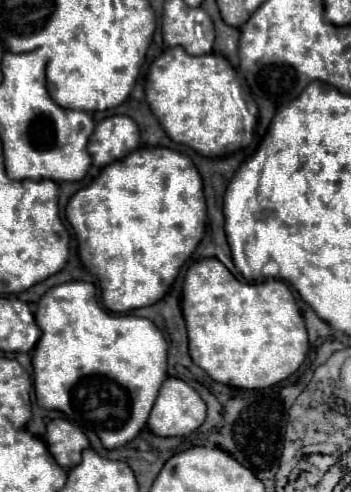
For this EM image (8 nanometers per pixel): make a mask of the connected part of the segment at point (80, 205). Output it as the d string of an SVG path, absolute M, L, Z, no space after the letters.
M140 147L124 159L106 165L92 185L80 189L68 201L66 219L76 233L78 253L84 267L102 281L102 305L112 313L148 307L164 297L180 267L204 237L206 201L202 179L186 155L164 147Z

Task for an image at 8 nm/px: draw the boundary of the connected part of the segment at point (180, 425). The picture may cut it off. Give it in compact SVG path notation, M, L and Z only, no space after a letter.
M168 377L152 407L148 427L160 437L182 437L196 431L206 419L206 403L182 379Z

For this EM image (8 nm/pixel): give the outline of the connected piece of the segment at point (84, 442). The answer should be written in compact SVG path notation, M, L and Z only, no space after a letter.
M54 419L46 429L46 445L56 463L72 469L80 463L82 451L88 447L88 437L67 419Z

